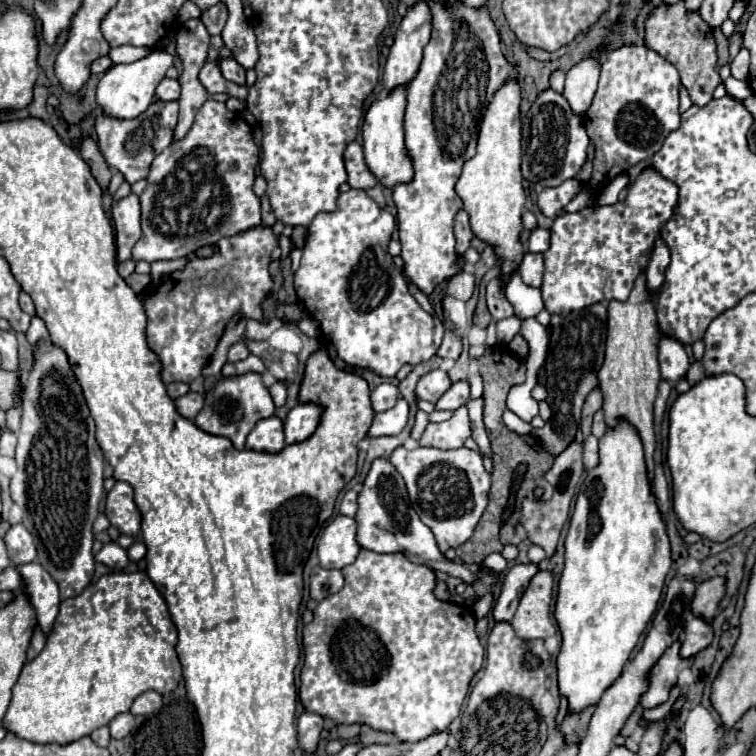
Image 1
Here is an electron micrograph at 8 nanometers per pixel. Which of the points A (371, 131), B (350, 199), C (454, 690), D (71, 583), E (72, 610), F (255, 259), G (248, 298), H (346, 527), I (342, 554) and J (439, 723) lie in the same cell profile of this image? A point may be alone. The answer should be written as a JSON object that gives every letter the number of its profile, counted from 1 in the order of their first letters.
{"A":1,"B":2,"C":3,"D":4,"E":5,"F":6,"G":6,"H":7,"I":7,"J":3}

